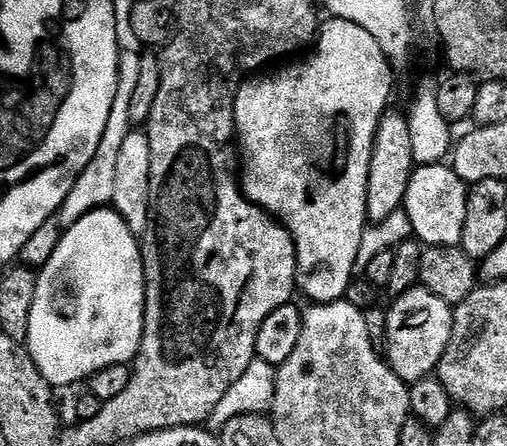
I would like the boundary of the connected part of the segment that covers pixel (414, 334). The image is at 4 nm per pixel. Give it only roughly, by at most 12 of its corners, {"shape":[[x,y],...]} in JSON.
{"shape":[[419,286],[387,309],[394,374],[439,369],[454,308]]}

